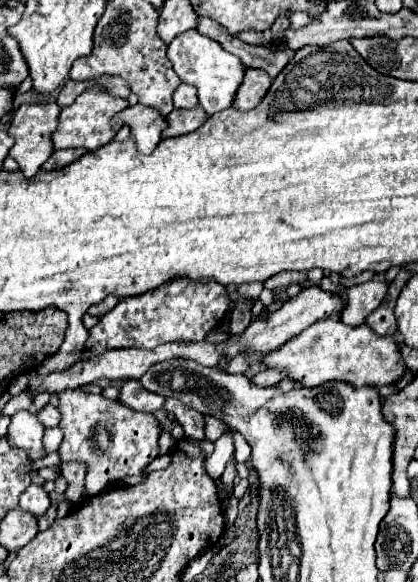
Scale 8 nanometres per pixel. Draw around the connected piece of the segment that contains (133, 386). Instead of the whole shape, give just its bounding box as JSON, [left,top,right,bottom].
[119,380,165,412]

